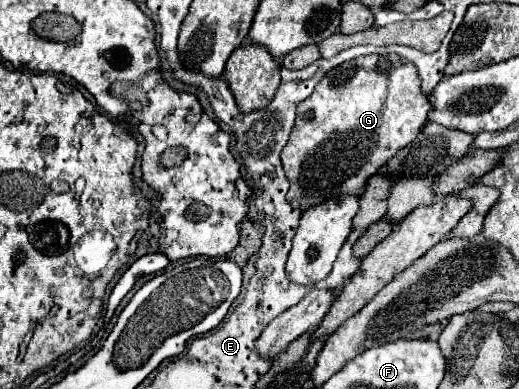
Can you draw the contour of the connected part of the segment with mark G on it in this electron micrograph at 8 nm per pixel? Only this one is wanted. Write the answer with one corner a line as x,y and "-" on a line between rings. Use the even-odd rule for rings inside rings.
370,54
370,56
360,56
360,58
354,58
350,62
344,62
332,70
328,70
324,74
324,80
320,80
320,84
316,84
314,92
310,98
306,98
304,102
298,104
298,118
296,118
296,124
290,132
290,140
288,144
284,146
282,150
282,166
286,170
286,176
290,180
290,190
288,190
288,196
286,200
294,206
294,208
300,208
302,212
308,210
310,206
316,206
336,194
362,194
366,184
368,184
368,178
372,174
376,174
400,148
408,146
412,140
416,140
416,136
422,132
426,120
428,120
428,112
432,110
432,104
430,100
424,96
424,92
420,92
420,76
416,72
416,66
412,62
402,62
400,56
396,54
386,54
386,56
380,56
380,54

